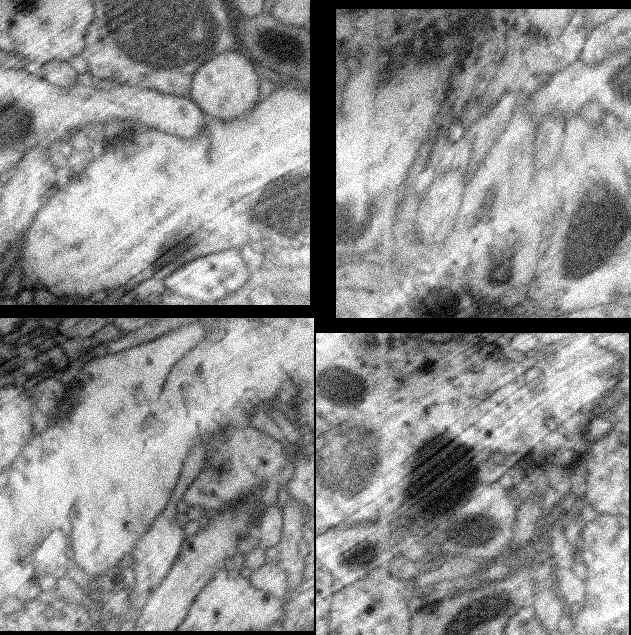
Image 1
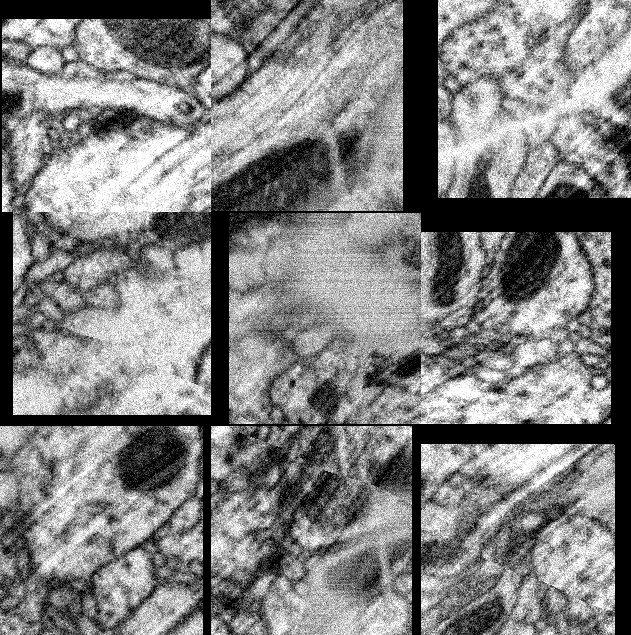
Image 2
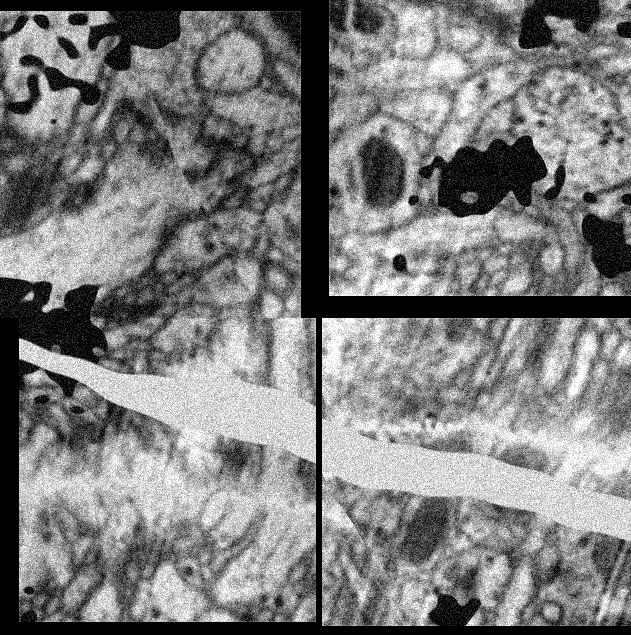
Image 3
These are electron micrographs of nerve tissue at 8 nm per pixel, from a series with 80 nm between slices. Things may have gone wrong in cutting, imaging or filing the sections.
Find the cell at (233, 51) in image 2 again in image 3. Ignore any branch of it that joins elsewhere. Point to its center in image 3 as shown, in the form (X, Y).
(234, 63)

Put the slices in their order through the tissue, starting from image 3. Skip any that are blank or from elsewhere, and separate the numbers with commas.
3, 1, 2

